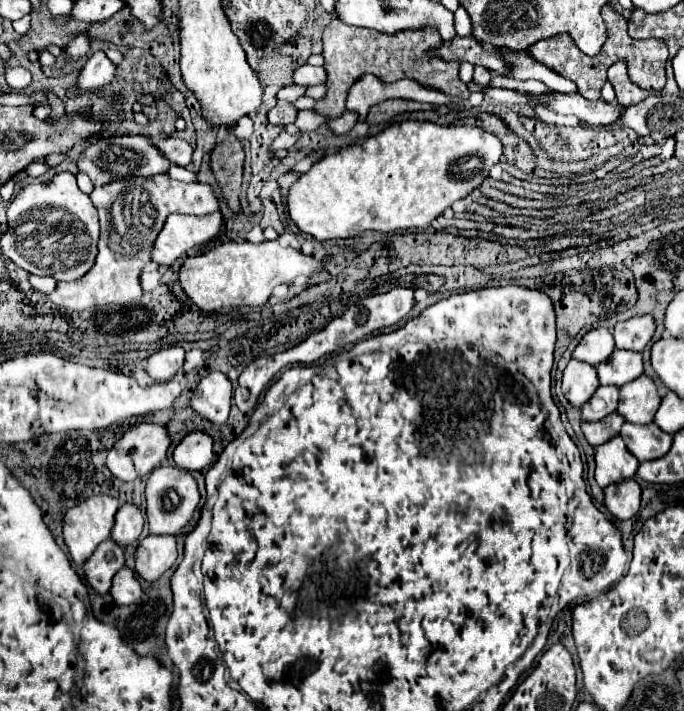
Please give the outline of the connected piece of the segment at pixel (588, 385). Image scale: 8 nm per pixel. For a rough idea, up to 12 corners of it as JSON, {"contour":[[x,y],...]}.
{"contour":[[568,361],[562,393],[574,407],[594,395],[600,381],[594,365]]}

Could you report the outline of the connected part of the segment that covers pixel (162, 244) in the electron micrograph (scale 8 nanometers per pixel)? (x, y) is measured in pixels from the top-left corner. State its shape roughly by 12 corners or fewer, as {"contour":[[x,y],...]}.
{"contour":[[220,211],[172,213],[150,259],[170,267],[188,249],[214,239]]}

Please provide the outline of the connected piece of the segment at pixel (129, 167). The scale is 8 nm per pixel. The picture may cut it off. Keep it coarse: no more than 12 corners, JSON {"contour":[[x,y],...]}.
{"contour":[[144,135],[92,143],[78,171],[100,187],[166,173],[170,161]]}

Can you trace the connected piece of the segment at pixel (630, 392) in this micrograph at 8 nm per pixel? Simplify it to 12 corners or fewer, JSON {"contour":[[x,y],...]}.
{"contour":[[648,375],[620,389],[618,413],[650,423],[660,395]]}

